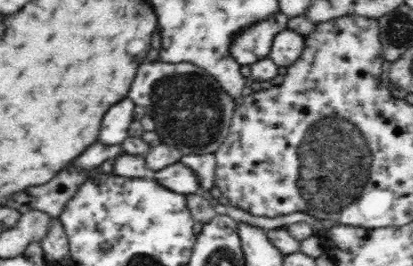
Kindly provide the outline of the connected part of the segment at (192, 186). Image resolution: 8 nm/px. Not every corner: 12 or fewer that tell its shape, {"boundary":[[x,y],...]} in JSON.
{"boundary":[[181,161],[154,172],[170,190],[201,193],[197,175]]}

